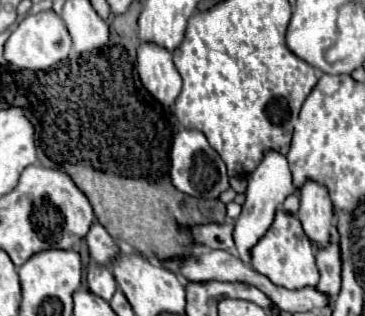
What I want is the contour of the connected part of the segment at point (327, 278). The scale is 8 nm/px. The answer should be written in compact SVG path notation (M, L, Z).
M332 241L328 247L316 249L316 265L320 271L320 281L318 281L316 289L322 291L324 295L330 295L330 299L334 299L340 291L340 281L342 281L338 243Z

